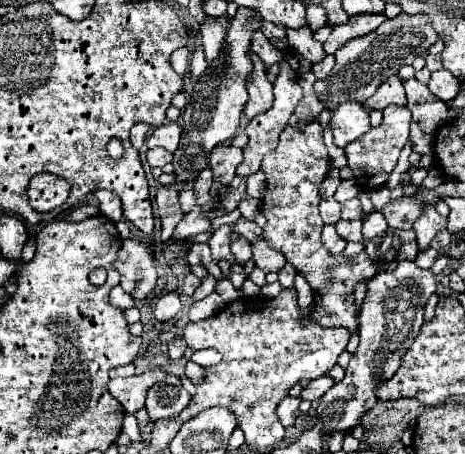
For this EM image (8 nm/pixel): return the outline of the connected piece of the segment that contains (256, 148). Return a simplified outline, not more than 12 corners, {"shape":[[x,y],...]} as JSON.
{"shape":[[291,46],[273,84],[273,104],[247,122],[249,136],[239,176],[259,170],[279,144],[289,116],[303,98],[289,66]]}

